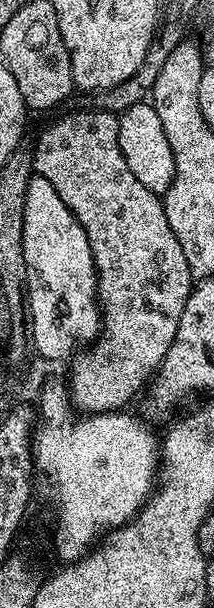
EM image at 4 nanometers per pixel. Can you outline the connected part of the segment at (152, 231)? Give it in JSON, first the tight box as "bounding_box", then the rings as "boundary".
{"bounding_box":[33,110,193,414],"boundary":[[[94,110],[78,111],[53,121],[36,138],[33,172],[53,182],[53,190],[57,190],[61,202],[69,206],[85,230],[95,263],[101,335],[70,361],[69,399],[83,414],[117,412],[128,407],[127,403],[155,374],[165,354],[169,354],[169,346],[173,346],[173,338],[177,334],[177,322],[181,322],[181,310],[185,310],[185,302],[193,289],[193,277],[185,250],[181,250],[181,242],[177,242],[169,226],[169,218],[165,218],[162,199],[133,178],[129,162],[125,162],[125,154],[121,154],[118,115]]]}

